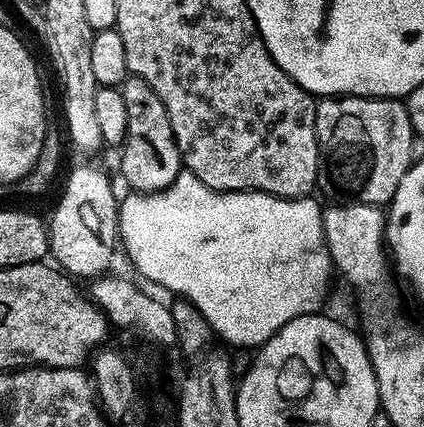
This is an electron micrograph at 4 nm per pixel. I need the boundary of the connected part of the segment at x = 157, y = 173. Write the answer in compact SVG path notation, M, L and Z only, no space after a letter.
M129 77L121 90L125 97L125 113L129 117L121 148L123 156L119 159L123 179L135 193L164 191L181 170L179 146L173 137L173 125L169 125L169 113L165 113L161 97L157 97L157 93L153 93L153 89L145 85L145 81Z

